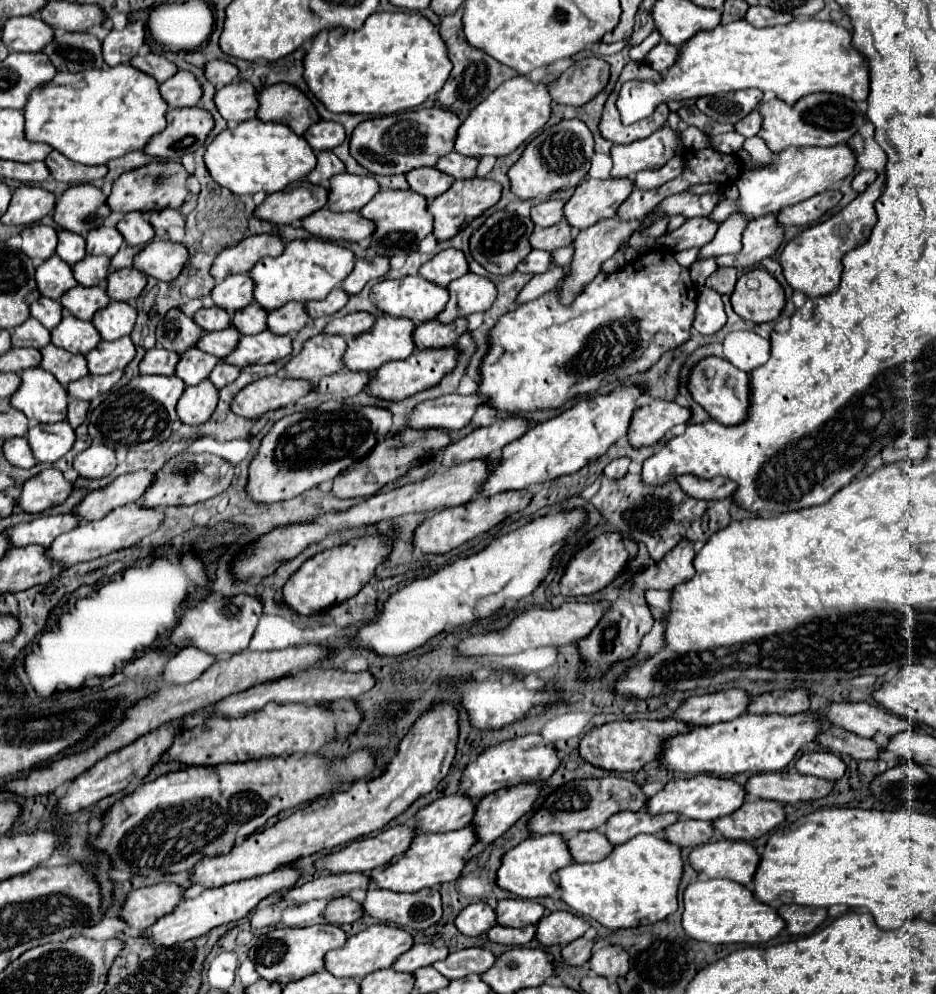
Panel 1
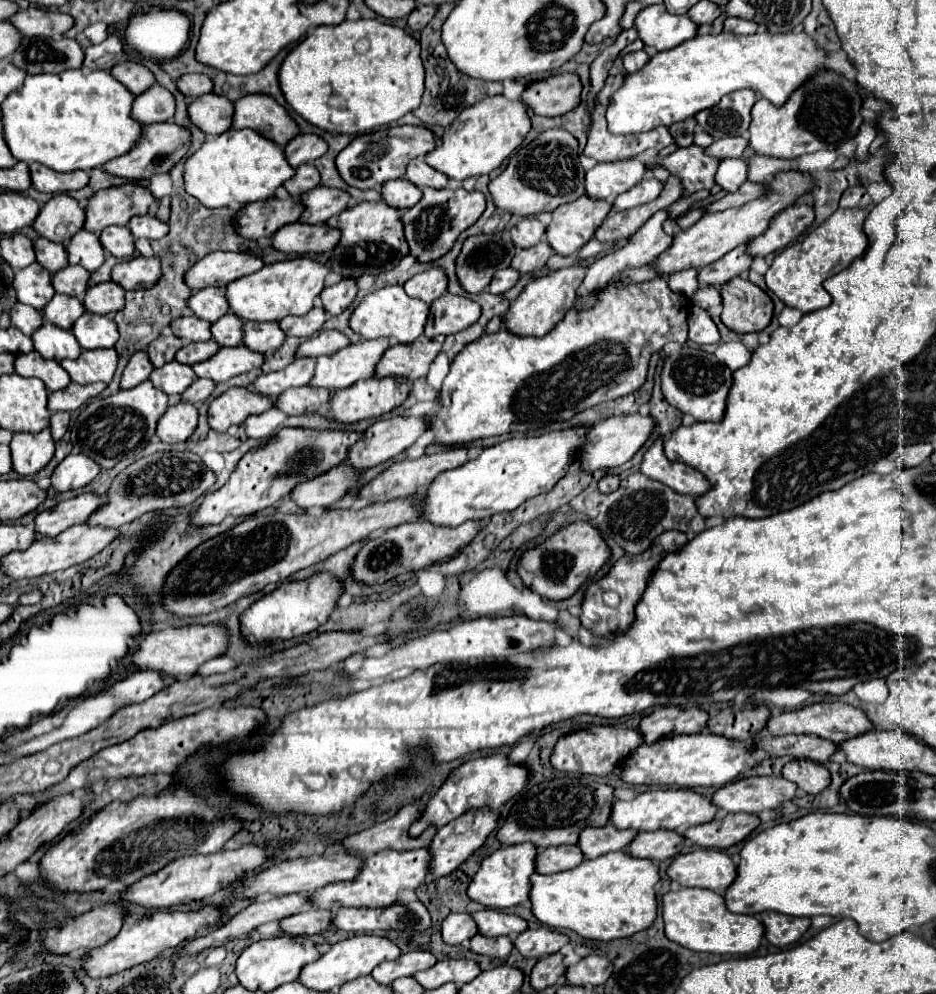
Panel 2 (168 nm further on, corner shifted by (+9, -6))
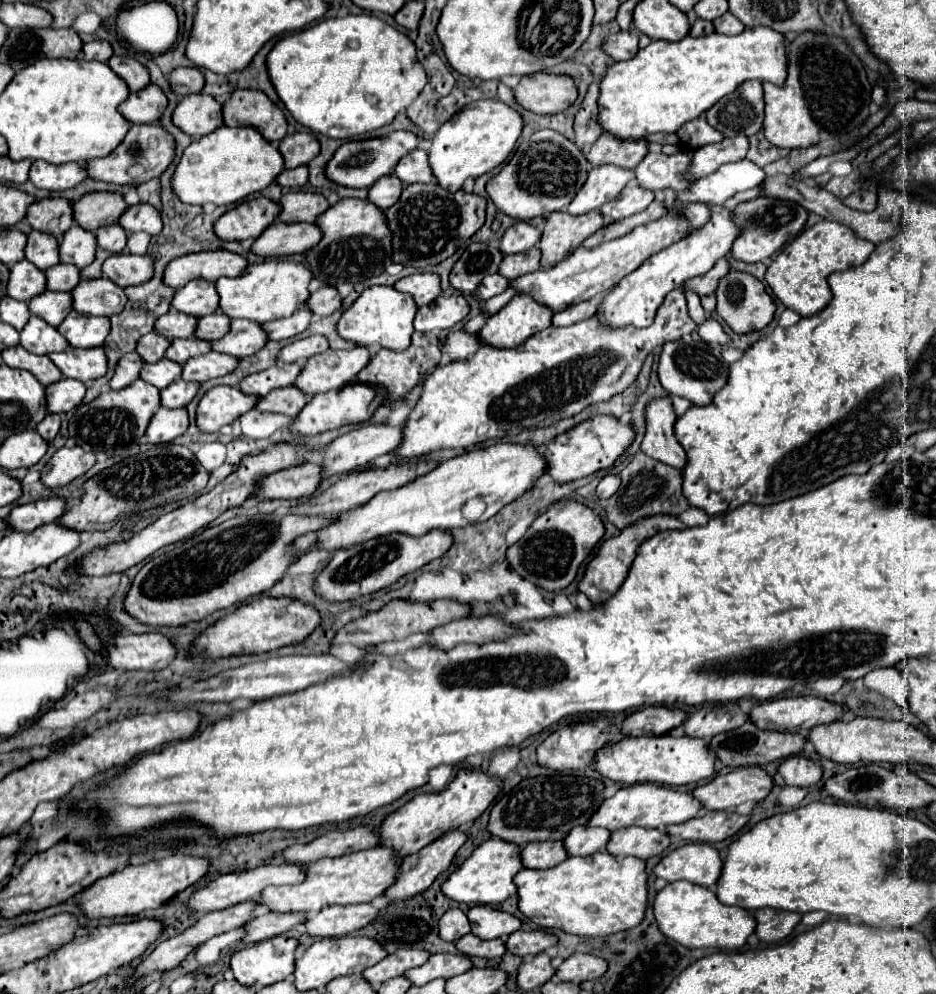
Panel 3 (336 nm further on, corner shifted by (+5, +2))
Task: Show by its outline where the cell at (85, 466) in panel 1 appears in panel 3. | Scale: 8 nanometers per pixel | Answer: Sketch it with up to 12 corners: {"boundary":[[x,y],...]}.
{"boundary":[[79,446],[59,448],[41,470],[49,488],[65,486],[95,464]]}

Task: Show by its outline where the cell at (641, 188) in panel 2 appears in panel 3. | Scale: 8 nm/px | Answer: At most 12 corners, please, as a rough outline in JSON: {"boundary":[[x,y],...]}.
{"boundary":[[625,186],[611,202],[603,204],[605,224],[645,210],[655,192]]}

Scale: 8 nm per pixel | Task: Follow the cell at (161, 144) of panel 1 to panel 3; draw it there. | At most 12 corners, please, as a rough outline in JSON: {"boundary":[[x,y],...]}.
{"boundary":[[133,124],[89,176],[113,184],[159,178],[175,138],[157,124]]}

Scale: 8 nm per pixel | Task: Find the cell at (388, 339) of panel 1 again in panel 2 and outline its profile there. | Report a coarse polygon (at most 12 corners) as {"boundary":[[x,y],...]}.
{"boundary":[[361,340],[315,360],[309,386],[349,388],[371,378],[389,340]]}

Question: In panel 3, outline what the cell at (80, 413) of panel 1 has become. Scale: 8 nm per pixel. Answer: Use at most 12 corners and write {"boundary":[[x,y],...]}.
{"boundary":[[47,414],[45,420],[37,426],[45,440],[57,436],[61,428],[59,414]]}

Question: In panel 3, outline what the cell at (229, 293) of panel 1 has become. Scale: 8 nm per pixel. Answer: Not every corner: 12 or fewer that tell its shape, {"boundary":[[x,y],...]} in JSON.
{"boundary":[[191,280],[171,306],[191,316],[219,310],[215,284]]}

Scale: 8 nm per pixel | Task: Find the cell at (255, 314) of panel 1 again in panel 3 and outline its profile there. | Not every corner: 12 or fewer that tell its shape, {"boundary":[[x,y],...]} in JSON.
{"boundary":[[217,310],[199,318],[195,338],[213,342],[225,336],[231,320]]}

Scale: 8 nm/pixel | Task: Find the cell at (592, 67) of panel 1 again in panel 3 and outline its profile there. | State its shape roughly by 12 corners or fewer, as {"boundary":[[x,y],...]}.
{"boundary":[[565,74],[523,76],[513,92],[535,114],[565,112],[577,86]]}

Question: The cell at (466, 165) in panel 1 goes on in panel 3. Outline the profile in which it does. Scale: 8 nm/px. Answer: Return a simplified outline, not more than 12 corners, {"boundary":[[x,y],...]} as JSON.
{"boundary":[[409,152],[395,168],[405,184],[433,182],[427,152]]}

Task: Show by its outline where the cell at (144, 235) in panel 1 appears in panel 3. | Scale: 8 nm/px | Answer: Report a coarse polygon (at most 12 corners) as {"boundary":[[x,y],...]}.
{"boundary":[[119,224],[99,228],[97,244],[113,254],[127,246]]}

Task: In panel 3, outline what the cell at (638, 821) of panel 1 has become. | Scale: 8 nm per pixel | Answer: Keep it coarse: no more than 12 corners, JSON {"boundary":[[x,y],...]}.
{"boundary":[[573,828],[563,842],[571,856],[605,850],[611,832]]}

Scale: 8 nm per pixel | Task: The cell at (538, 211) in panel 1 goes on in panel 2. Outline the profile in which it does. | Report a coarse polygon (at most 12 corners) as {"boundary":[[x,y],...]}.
{"boundary":[[523,218],[511,228],[515,248],[539,244],[545,226],[535,218]]}

